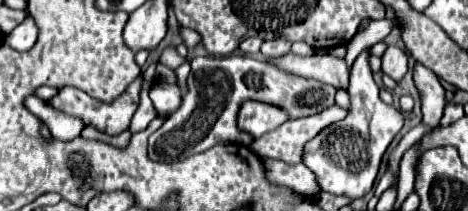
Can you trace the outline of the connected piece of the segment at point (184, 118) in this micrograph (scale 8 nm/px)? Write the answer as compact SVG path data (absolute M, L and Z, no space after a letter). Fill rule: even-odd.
M230 54L230 56L220 56L220 58L204 56L204 58L192 60L192 72L186 80L186 94L182 94L180 88L174 86L178 84L176 72L164 66L160 61L157 64L156 76L162 82L152 84L150 100L154 102L158 116L168 116L168 118L148 138L150 160L154 162L176 162L176 160L184 160L192 156L194 140L208 140L212 120L232 118L232 112L238 110L244 100L260 100L260 102L276 104L280 108L286 108L290 118L312 116L318 112L318 102L332 104L334 100L334 86L322 84L318 80L294 76L270 64L268 60L256 60L244 54ZM180 96L182 96L182 104L180 104Z

